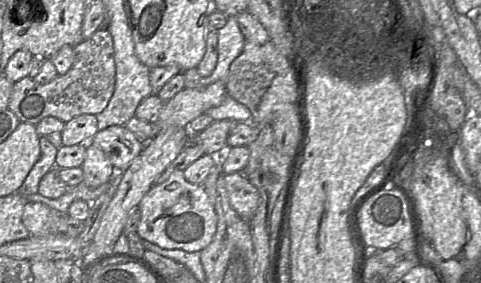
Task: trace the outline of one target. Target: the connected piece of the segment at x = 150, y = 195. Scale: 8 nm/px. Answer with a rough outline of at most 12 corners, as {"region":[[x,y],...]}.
{"region":[[175,170],[138,207],[138,235],[201,252],[217,214],[203,185]]}

